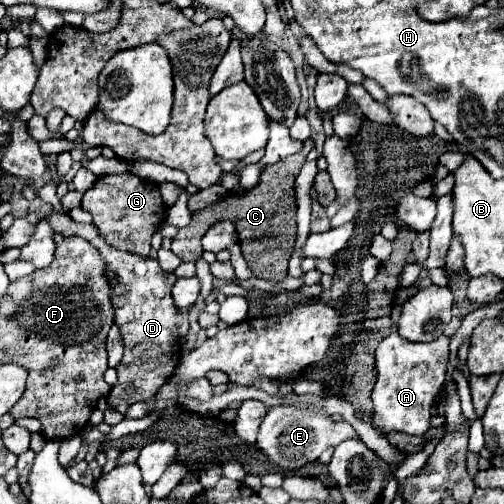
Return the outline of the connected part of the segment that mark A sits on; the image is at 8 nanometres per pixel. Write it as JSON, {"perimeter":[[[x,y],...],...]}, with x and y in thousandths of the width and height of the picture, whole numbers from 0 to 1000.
{"perimeter":[[[788,659],[752,679],[744,694],[748,710],[748,758],[740,770],[740,841],[756,861],[804,857],[839,865],[855,841],[855,802],[883,754],[883,730],[891,718],[891,671],[871,667],[859,679],[812,679]]]}

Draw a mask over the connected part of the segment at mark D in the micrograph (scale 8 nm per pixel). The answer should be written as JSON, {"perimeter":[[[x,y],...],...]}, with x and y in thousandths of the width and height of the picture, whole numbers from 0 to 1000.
{"perimeter":[[[101,421],[97,440],[121,468],[161,468],[181,480],[208,516],[208,544],[220,560],[220,591],[240,591],[240,607],[228,611],[228,643],[240,655],[248,679],[248,702],[232,726],[232,762],[216,778],[212,798],[220,810],[248,810],[268,798],[284,798],[312,782],[312,774],[343,746],[355,710],[359,679],[351,667],[351,607],[339,587],[339,571],[351,560],[343,540],[323,540],[312,512],[288,512],[260,500],[240,500],[216,488],[188,444],[157,444],[137,425]]]}

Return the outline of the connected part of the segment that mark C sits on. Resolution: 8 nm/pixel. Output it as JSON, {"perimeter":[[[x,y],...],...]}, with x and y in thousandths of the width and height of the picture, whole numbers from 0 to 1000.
{"perimeter":[[[621,278],[605,282],[605,294],[581,310],[569,310],[562,317],[554,317],[542,329],[530,329],[518,341],[518,361],[514,369],[506,369],[502,377],[490,377],[486,385],[450,385],[442,397],[435,397],[431,405],[415,405],[411,413],[395,417],[391,425],[383,425],[379,444],[359,452],[351,460],[351,468],[343,472],[343,488],[339,496],[363,516],[387,516],[391,512],[391,484],[399,480],[403,464],[438,437],[458,437],[470,452],[474,464],[474,484],[478,484],[478,500],[482,512],[490,516],[494,532],[502,544],[514,544],[514,536],[526,536],[526,520],[534,520],[534,560],[554,560],[569,548],[569,520],[573,508],[581,500],[581,484],[585,484],[585,421],[589,421],[589,405],[585,405],[585,353],[597,337],[597,329],[605,325],[609,302],[621,294]]]}

